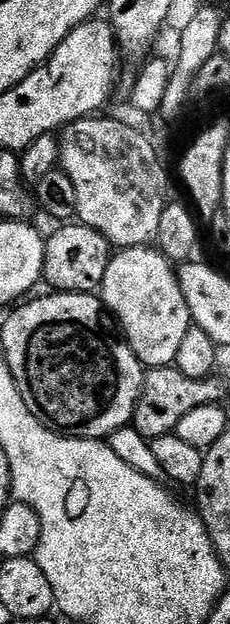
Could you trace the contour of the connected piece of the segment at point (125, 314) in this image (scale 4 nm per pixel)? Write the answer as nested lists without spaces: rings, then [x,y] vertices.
[[[140,243],[124,248],[119,256],[102,268],[103,278],[99,293],[106,308],[120,320],[123,336],[142,364],[149,369],[168,368],[176,362],[183,336],[191,327],[191,318],[186,306],[179,309],[161,309],[159,303],[153,303],[153,299],[149,297],[147,277],[145,281],[139,281],[141,277],[135,279],[135,275],[131,275],[147,273],[147,269],[153,269],[153,263],[160,263],[163,259],[160,252],[152,252],[144,247]]]

